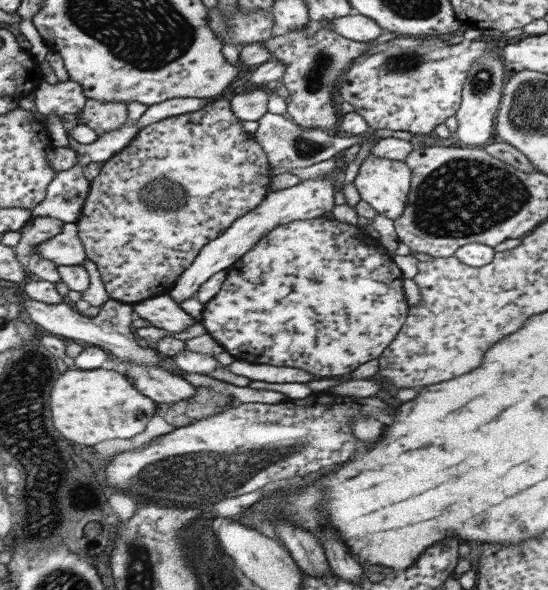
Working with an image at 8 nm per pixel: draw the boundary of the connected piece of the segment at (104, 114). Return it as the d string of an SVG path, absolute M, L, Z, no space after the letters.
M87 99L79 120L75 120L71 125L85 125L99 135L103 132L117 130L127 122L127 104L115 101L101 103Z

